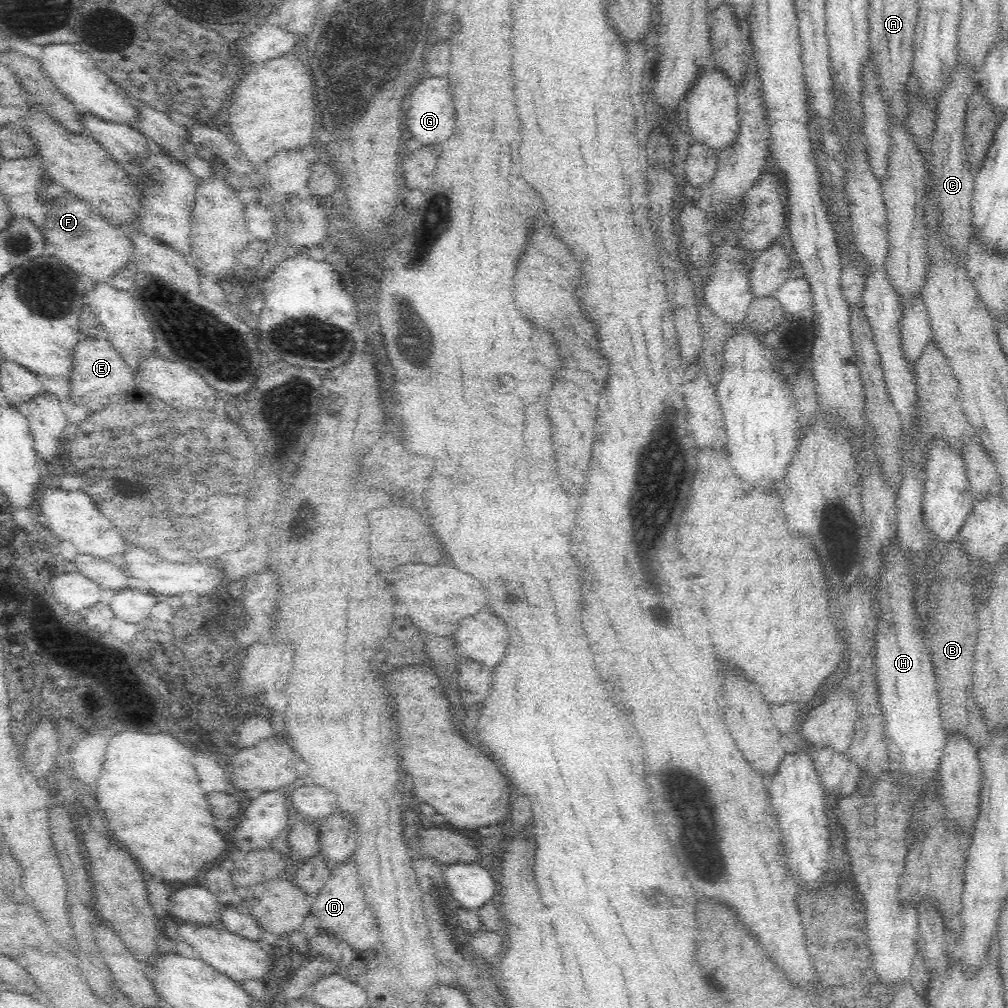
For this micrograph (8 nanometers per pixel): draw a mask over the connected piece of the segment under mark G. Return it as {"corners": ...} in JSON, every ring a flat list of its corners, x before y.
{"corners":[[428,77,420,79,410,94,410,104,405,106,404,121,408,132,412,134,412,142,420,142,422,146,442,144,452,136,454,130,454,105,452,91,446,77]]}

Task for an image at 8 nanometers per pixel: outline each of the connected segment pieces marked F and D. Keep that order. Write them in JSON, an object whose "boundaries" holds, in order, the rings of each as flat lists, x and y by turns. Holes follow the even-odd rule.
{"boundaries":[[[67,191,50,202,44,232,46,232,46,242,54,244,62,254,56,256,60,264,68,266,74,272,86,274,92,282,108,282,112,274,118,272,128,262,132,252,130,238,122,226,108,224,108,220,104,220,104,216,97,211,94,212,92,206],[96,234,108,234,108,236,96,236]],[[350,857,344,864,338,866,329,876,326,884,320,892,311,899,310,911,315,918,316,932,306,936,311,939,314,935,332,935,341,942,346,942,352,951,360,954,375,947,378,941,378,925,374,921,372,911,366,907,366,897,360,889,358,877,356,877,356,867,354,867,354,857]]]}

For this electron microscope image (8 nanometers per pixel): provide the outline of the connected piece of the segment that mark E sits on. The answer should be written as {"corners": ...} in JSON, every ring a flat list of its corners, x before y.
{"corners":[[84,306,82,314,80,314,80,332,86,334,86,336,81,336,86,340,77,342,76,348,72,352,74,366,68,376,69,392,66,397,78,407,88,408,86,412,98,412,100,408,104,408,112,394,135,391,132,390,134,388,133,370,124,362,110,341,103,337,100,329,102,326,98,318,92,314,92,308]]}

